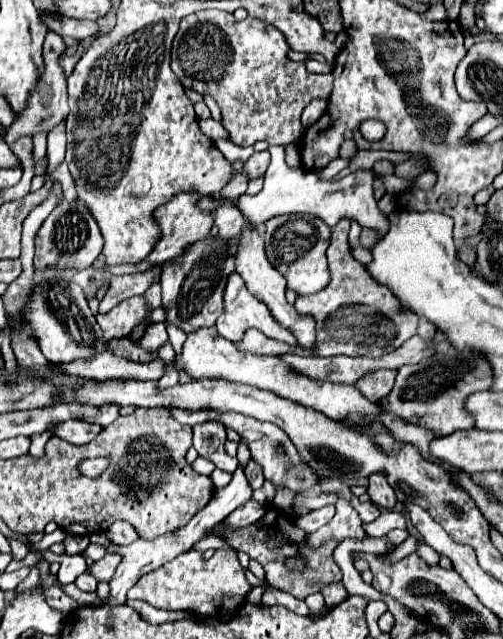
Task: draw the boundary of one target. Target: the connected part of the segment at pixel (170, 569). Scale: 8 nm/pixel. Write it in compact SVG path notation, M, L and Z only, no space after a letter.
M189 549L187 553L175 557L153 573L143 575L127 593L127 599L141 599L163 611L189 611L203 617L213 617L219 611L237 611L243 607L251 585L243 575L243 567L237 561L233 549L217 549L211 559L203 561L201 551Z

